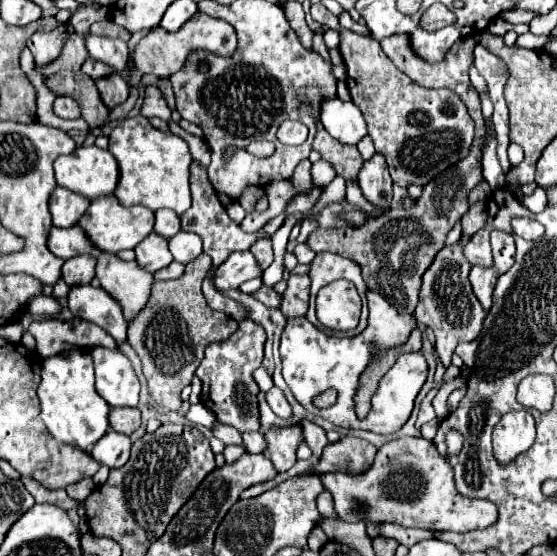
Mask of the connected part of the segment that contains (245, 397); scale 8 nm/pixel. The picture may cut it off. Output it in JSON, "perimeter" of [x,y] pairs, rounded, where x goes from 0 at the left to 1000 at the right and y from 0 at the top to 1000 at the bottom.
{"perimeter":[[[434,574],[427,581],[424,599],[417,599],[406,613],[381,617],[370,628],[370,638],[352,664],[352,674],[363,685],[363,710],[359,721],[388,746],[388,754],[402,764],[424,768],[431,779],[434,775],[463,775],[463,692],[452,682],[456,664],[467,660],[470,642],[474,642],[474,613],[478,599],[467,581],[456,574]]]}

